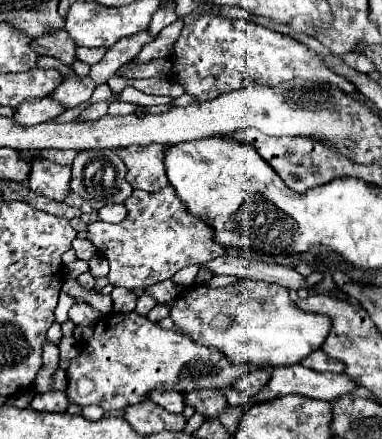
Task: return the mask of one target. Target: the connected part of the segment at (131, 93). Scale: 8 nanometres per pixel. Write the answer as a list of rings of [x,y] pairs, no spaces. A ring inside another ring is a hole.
[[[125,87],[115,99],[117,101],[129,101],[129,103],[135,103],[135,105],[137,103],[139,105],[163,105],[163,103],[173,101],[173,97],[167,97],[167,95],[161,95],[161,97],[157,97],[157,95],[145,95],[139,89],[135,89],[135,87]]]

